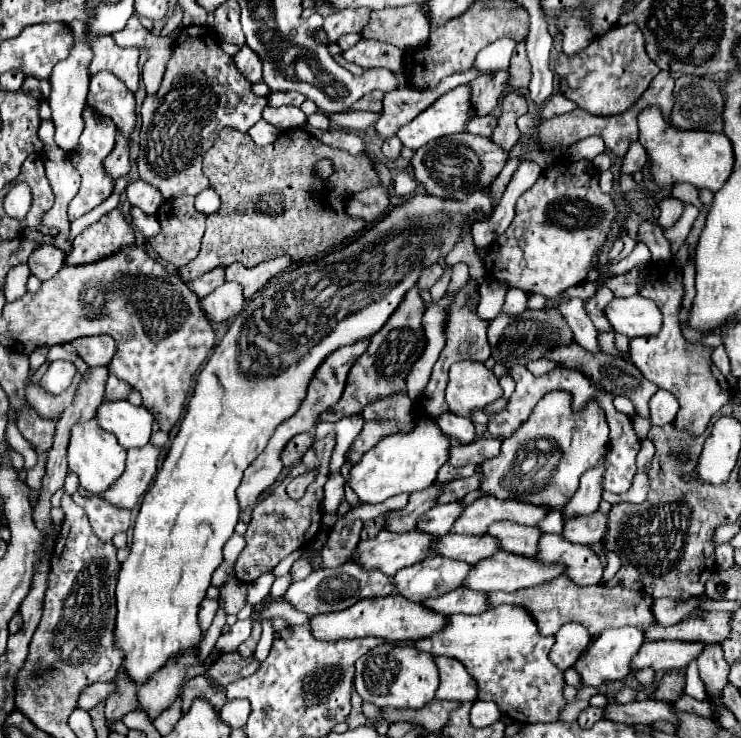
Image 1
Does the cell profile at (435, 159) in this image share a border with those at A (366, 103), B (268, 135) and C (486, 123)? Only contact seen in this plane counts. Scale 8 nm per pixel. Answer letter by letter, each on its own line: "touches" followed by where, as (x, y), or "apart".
A: apart
B: apart
C: touches (477, 135)

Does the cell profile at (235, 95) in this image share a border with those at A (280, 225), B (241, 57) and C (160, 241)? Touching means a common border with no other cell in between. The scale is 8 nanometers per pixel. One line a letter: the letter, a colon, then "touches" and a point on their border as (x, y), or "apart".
A: touches (212, 145)
B: touches (240, 71)
C: touches (180, 195)

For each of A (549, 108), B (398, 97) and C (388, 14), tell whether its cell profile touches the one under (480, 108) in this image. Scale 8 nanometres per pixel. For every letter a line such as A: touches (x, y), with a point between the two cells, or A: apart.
A: apart
B: touches (480, 76)
C: apart

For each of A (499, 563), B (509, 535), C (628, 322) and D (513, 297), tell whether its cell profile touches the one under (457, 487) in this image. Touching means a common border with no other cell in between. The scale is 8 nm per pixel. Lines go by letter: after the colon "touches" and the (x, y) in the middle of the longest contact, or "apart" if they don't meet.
A: apart
B: apart
C: apart
D: apart

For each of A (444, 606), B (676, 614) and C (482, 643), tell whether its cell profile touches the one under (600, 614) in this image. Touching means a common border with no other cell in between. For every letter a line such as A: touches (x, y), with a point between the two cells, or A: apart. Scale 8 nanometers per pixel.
A: touches (486, 601)
B: touches (651, 610)
C: touches (528, 613)

